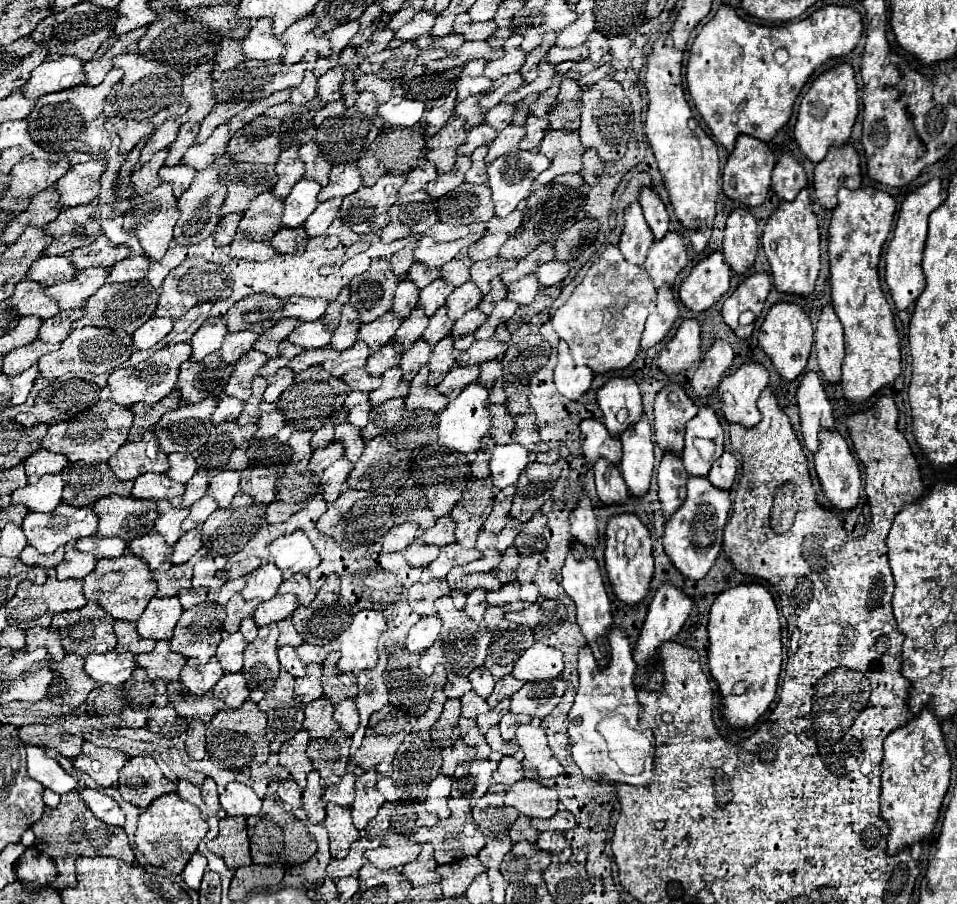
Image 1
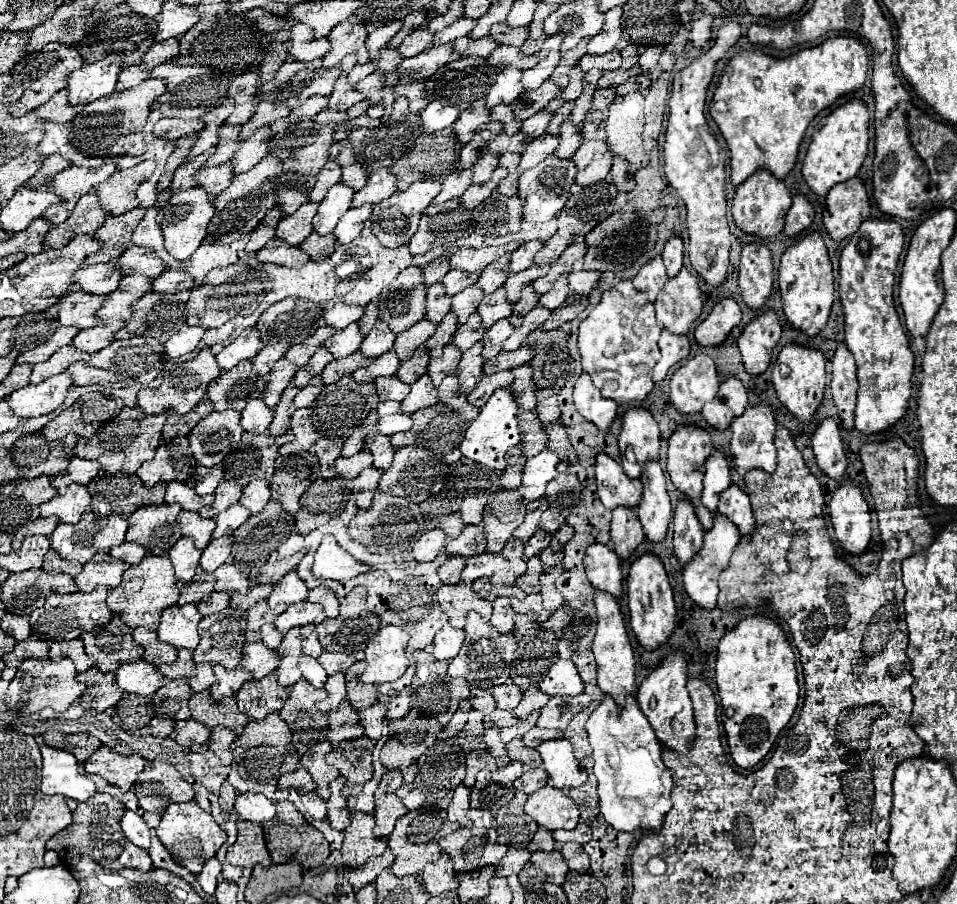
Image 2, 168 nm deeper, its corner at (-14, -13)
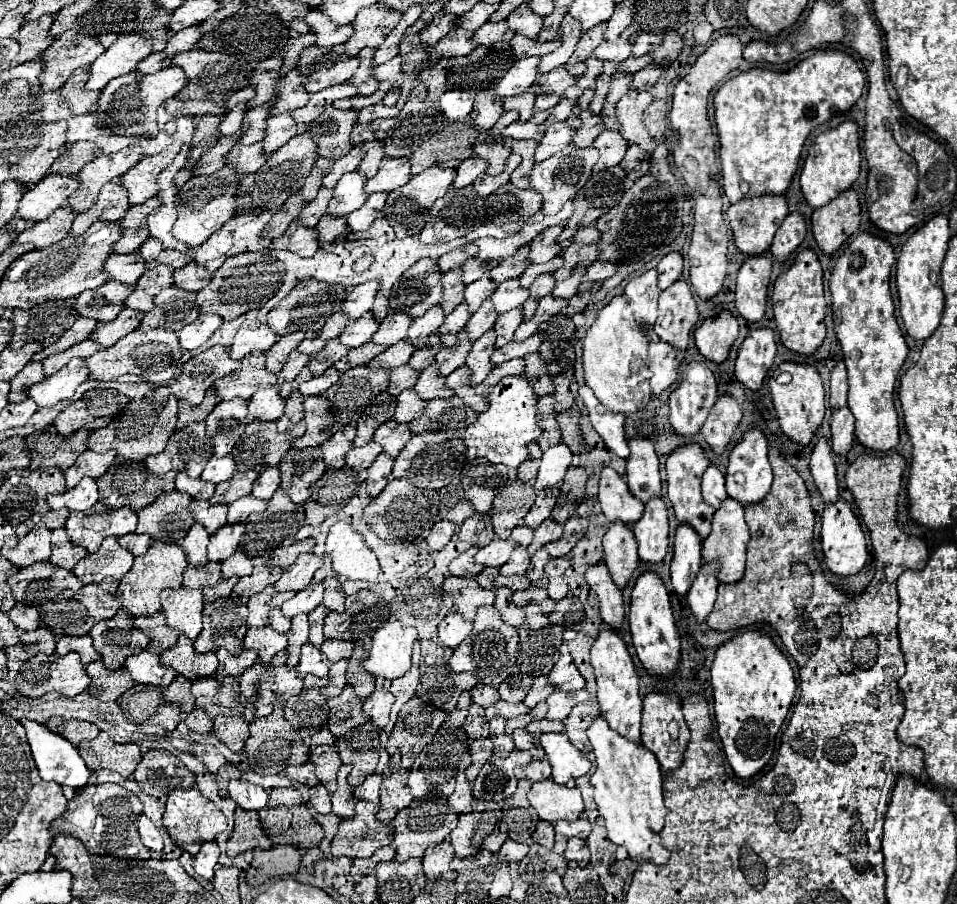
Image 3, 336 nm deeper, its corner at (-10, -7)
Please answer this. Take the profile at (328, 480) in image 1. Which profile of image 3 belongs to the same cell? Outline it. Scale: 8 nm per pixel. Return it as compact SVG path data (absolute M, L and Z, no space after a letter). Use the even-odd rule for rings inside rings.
M379 454L379 458L375 458L375 462L367 468L365 488L371 498L375 498L391 480L391 466L393 466L393 460L387 454Z

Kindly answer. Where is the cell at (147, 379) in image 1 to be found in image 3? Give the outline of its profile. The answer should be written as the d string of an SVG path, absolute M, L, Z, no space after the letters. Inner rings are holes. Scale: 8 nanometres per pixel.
M215 344L199 352L191 360L187 360L181 368L181 374L173 378L169 386L153 390L153 400L161 404L169 396L175 396L189 404L199 404L205 398L205 392L213 386L217 378L223 378L237 368L239 368L239 362L231 360L227 350Z

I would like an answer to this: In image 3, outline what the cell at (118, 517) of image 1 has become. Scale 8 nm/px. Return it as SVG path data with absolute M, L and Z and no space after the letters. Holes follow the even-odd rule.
M165 492L155 502L137 512L137 534L149 534L153 540L179 542L193 526L189 514L191 496L183 492Z

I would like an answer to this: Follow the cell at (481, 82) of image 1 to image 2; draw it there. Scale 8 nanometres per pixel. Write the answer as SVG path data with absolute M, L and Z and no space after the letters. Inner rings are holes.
M503 68L495 78L495 88L487 92L487 106L493 108L497 104L511 104L513 100L517 100L523 92L521 74L521 68Z

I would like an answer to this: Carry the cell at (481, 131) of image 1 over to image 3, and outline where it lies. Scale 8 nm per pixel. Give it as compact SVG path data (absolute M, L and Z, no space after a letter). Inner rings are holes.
M535 112L535 116L531 116L527 122L513 122L507 128L503 128L501 136L505 138L513 138L513 140L535 140L539 142L539 138L543 138L545 126L543 122L549 118L549 112Z

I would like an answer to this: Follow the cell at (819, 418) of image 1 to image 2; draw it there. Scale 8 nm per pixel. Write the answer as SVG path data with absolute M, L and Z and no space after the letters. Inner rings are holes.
M827 418L817 428L817 432L811 438L811 446L813 446L815 460L821 472L833 480L839 480L845 474L847 456L845 456L845 446L841 440L839 424L833 418Z

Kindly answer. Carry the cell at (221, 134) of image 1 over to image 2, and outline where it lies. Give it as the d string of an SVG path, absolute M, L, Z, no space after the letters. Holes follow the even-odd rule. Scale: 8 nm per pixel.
M269 126L259 128L251 138L241 142L241 150L237 152L237 156L233 156L233 170L235 174L247 172L251 166L255 166L261 158L265 158L269 154L269 140L271 140L271 130Z

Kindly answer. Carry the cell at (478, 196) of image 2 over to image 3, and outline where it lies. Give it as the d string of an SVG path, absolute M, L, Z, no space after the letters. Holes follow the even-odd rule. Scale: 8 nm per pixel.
M509 156L509 160L507 160L507 164L505 164L505 170L501 172L501 174L497 174L497 176L489 176L489 174L481 174L471 186L473 186L473 190L483 198L483 196L489 196L491 192L495 192L499 186L503 186L503 184L507 184L509 182L509 176L511 176L511 156Z

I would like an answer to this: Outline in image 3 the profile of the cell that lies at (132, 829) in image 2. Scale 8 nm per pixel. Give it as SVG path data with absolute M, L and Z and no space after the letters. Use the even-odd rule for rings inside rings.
M139 816L137 818L137 830L139 830L139 836L143 840L143 844L149 848L149 850L161 850L163 848L163 838L159 834L159 830L155 828L155 824L147 818L147 816Z

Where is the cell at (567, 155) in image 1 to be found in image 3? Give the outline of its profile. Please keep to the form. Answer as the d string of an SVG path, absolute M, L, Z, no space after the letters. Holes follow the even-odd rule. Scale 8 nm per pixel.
M603 130L595 140L593 140L593 146L599 150L599 162L595 164L595 172L597 170L605 170L609 166L617 166L623 156L625 156L625 150L627 150L627 142L621 138L619 132L613 132L613 130Z

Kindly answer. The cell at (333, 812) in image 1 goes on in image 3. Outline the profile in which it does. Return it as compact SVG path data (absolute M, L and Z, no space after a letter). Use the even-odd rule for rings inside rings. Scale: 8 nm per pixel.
M357 802L355 816L341 820L331 842L333 856L369 858L377 848L387 846L387 824L375 818L379 804Z

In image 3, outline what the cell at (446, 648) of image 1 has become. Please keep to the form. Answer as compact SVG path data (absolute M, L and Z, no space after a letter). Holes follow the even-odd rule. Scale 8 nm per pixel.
M481 606L477 610L477 616L473 620L473 632L467 636L449 658L449 664L455 672L469 672L479 682L497 686L501 680L509 678L511 674L519 674L519 656L515 656L515 650L519 650L519 626L507 626L499 618L497 610L493 606Z

